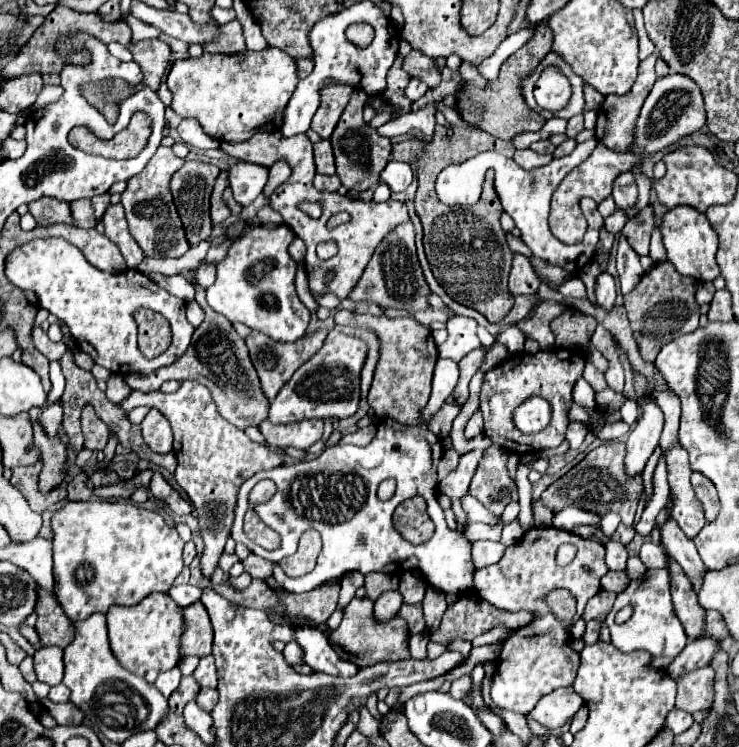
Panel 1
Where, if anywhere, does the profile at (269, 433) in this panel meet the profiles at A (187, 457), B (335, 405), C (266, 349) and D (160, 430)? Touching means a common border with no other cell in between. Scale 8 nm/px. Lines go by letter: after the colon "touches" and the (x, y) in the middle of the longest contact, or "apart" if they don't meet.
A: touches (271, 447)
B: touches (292, 422)
C: apart
D: apart

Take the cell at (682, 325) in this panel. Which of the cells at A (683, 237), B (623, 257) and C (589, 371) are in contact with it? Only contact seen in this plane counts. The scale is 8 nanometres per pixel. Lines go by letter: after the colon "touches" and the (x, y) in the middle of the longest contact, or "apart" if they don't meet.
A: touches (681, 273)
B: touches (635, 285)
C: apart

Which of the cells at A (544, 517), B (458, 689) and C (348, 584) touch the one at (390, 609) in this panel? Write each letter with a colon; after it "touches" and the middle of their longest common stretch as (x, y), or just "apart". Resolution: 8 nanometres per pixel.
A: apart
B: apart
C: apart

